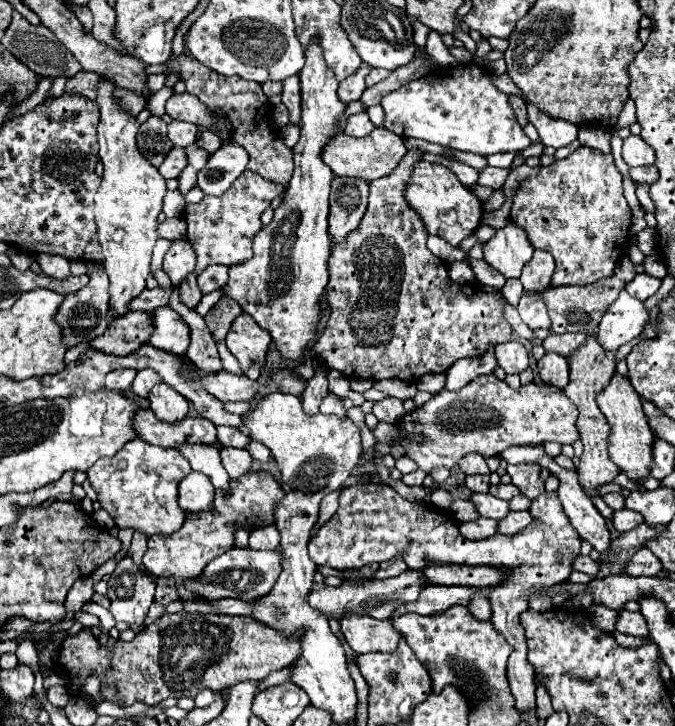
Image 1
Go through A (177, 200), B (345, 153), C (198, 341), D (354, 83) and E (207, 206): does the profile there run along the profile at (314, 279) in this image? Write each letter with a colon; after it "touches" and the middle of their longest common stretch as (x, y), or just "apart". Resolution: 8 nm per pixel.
A: apart
B: touches (321, 155)
C: apart
D: touches (338, 95)
E: touches (252, 250)

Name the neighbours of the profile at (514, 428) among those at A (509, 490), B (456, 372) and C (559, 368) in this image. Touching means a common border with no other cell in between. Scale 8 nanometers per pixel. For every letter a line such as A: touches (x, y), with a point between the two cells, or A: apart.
A: apart
B: touches (466, 384)
C: touches (552, 385)

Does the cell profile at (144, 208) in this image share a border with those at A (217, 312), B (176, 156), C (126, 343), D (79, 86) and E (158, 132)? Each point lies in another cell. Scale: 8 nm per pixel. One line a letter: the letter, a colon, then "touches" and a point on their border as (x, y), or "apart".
A: apart
B: touches (161, 174)
C: touches (121, 316)
D: touches (96, 87)
E: touches (140, 150)

